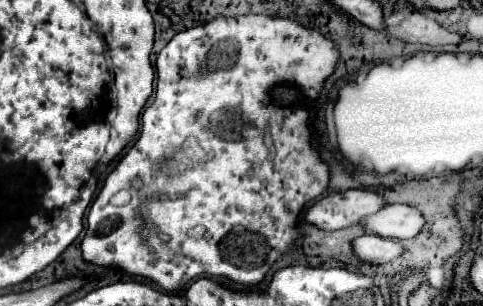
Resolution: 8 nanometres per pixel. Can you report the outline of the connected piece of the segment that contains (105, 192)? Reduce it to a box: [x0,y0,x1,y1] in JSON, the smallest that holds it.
[82,16,338,290]

